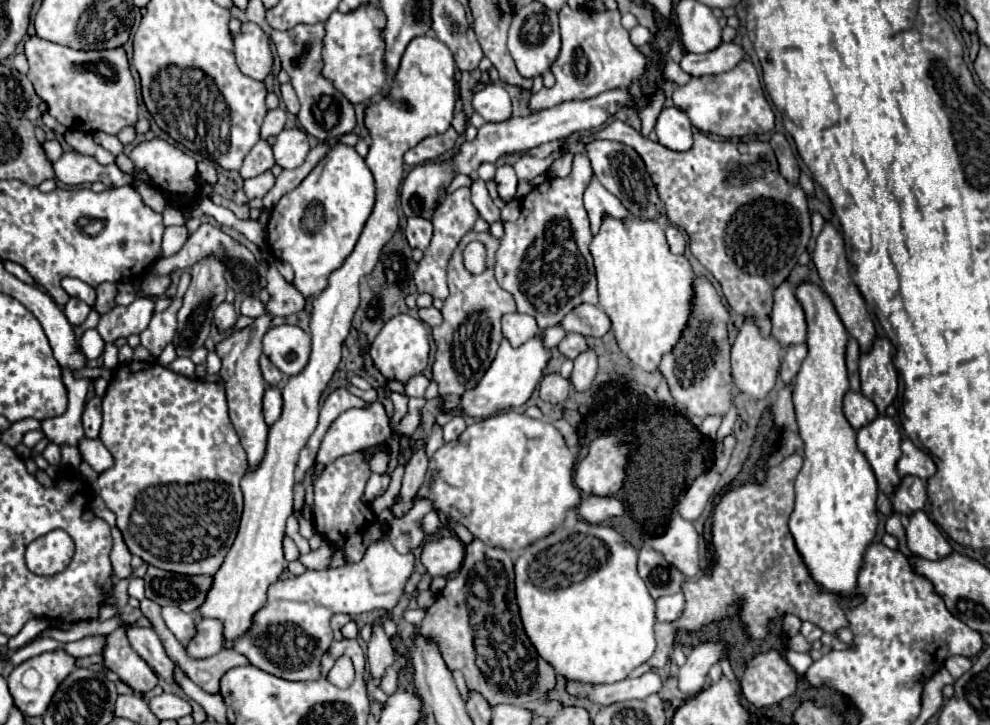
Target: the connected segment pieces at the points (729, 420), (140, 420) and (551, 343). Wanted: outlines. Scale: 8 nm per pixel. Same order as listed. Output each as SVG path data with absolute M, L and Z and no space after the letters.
M733 405L729 412L730 415L726 415L722 423L717 431L716 438L718 441L723 441L723 439L733 433L734 426L737 421L737 410L735 406Z
M124 362L118 364L112 372L112 380L108 384L108 390L102 398L102 428L100 436L102 444L110 450L114 458L114 466L104 470L98 480L96 480L96 494L104 500L106 508L110 508L116 514L116 526L122 532L124 544L134 556L140 556L146 564L164 568L168 572L176 574L214 574L220 564L226 558L226 552L230 550L234 538L236 538L236 528L240 522L240 512L242 512L242 492L240 492L240 480L248 470L248 464L244 460L244 450L232 422L228 416L228 404L226 404L226 390L220 382L204 382L198 378L186 378L176 372L172 372L166 366L160 364L150 364L150 362Z
M550 326L550 328L544 328L540 334L538 334L538 338L542 340L542 344L544 344L544 348L556 348L556 344L560 342L560 336L564 336L566 334L566 330L562 330L560 326Z

